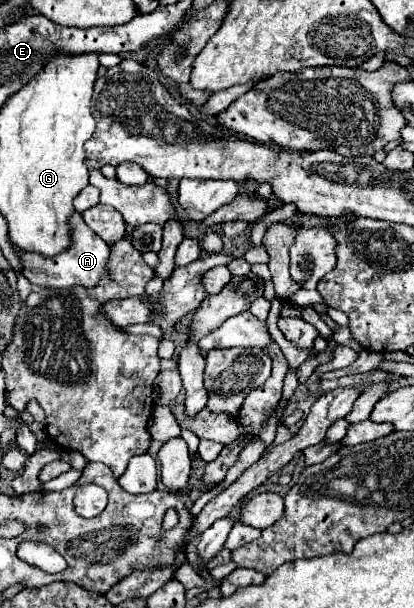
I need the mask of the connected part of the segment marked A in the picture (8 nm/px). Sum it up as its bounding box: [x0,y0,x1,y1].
[16,213,110,287]

